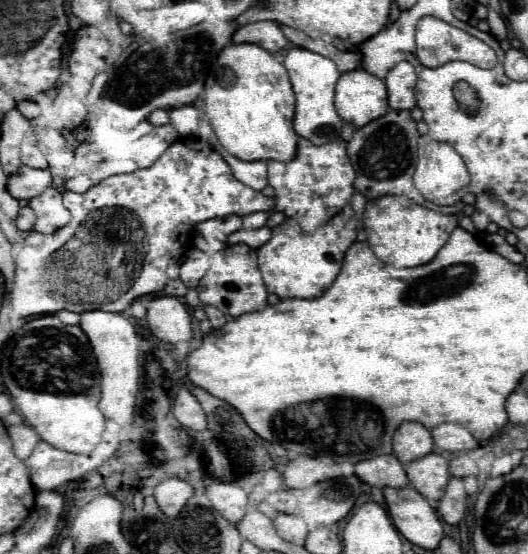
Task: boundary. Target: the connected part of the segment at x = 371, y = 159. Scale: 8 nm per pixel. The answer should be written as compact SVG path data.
M389 110L389 114L361 126L355 130L353 138L347 142L347 154L351 158L353 170L355 170L355 190L359 190L365 198L373 200L377 196L385 194L397 194L397 196L407 196L415 200L421 206L427 206L431 210L455 214L459 206L437 206L427 202L421 192L413 184L413 172L417 166L417 126L411 120L407 110Z

